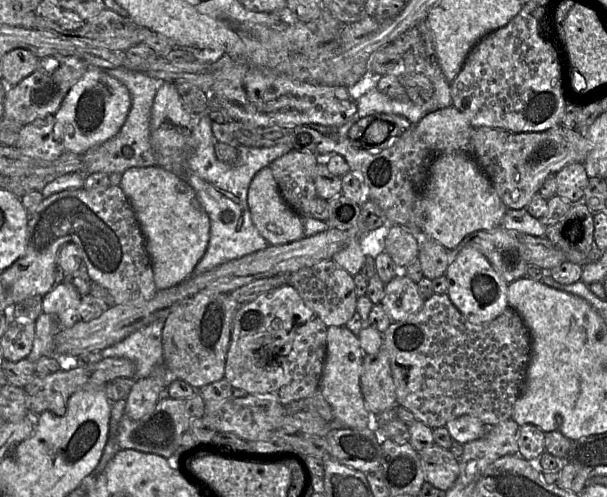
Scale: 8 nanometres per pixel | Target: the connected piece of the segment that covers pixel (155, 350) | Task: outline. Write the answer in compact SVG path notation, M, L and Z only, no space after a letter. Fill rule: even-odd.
M156 320L134 331L120 342L101 350L105 357L126 358L134 363L135 381L148 377L163 365L162 333L165 320Z

